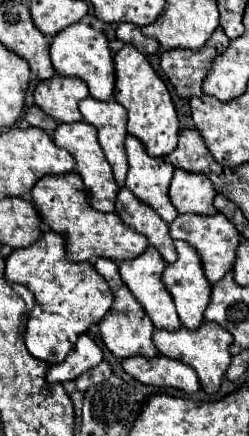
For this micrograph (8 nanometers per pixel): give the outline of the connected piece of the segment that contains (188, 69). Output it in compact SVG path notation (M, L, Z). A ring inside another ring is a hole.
M216 28L206 46L200 50L188 48L172 48L164 50L160 56L160 68L174 84L178 96L202 96L202 80L212 68L212 62L218 54L222 54L230 46L230 38L222 28Z

